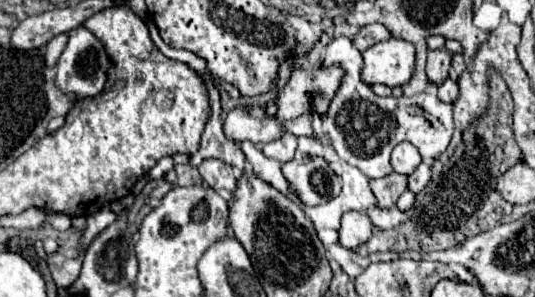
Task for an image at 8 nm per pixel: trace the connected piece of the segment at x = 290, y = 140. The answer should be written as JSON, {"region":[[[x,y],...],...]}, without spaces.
{"region":[[[284,133],[280,139],[262,145],[262,153],[280,163],[290,161],[294,157],[294,151],[296,151],[296,137],[292,133]]]}

